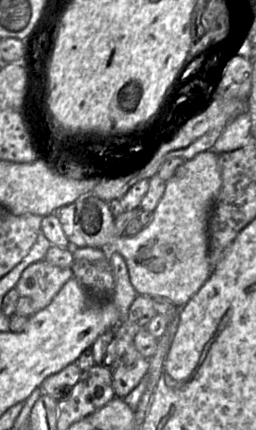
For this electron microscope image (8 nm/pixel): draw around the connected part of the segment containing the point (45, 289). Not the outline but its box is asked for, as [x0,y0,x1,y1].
[16,259,73,313]

